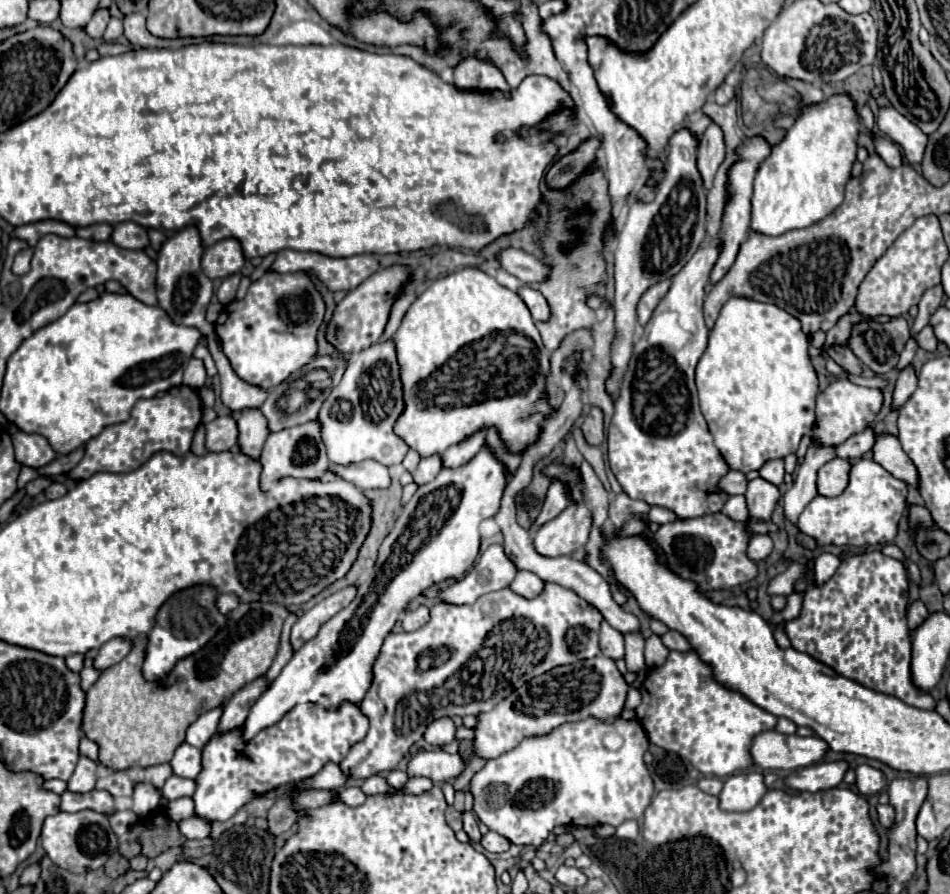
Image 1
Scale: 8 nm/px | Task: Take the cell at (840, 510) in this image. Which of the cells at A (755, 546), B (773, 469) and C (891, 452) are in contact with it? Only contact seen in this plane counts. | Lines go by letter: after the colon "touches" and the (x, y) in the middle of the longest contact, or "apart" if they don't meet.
A: apart
B: apart
C: touches (888, 471)

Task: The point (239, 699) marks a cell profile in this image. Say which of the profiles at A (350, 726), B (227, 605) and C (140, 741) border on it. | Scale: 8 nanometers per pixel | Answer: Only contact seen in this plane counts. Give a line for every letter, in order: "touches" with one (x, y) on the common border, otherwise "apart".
A: touches (229, 730)
B: apart
C: touches (242, 687)

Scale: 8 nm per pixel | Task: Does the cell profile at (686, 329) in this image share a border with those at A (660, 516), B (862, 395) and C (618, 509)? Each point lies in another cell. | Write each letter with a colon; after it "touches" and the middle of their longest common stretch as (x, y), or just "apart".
A: touches (669, 509)
B: apart
C: touches (636, 499)

